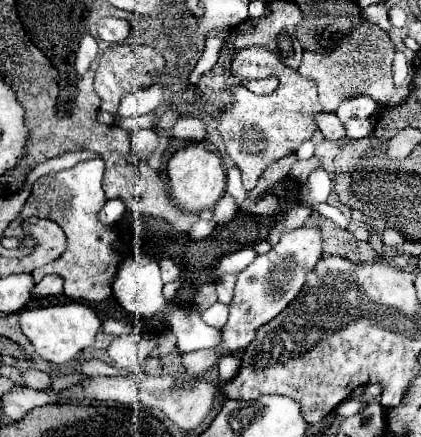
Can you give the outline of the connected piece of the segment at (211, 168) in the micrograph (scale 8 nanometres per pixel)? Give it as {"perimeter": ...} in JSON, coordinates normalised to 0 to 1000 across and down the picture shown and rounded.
{"perimeter":[[[489,318],[477,325],[454,325],[444,330],[444,339],[430,339],[420,343],[401,371],[397,371],[397,407],[401,407],[401,444],[411,453],[411,462],[439,481],[439,485],[477,485],[477,481],[492,481],[492,476],[506,476],[515,467],[515,458],[534,444],[534,384],[525,380],[525,362],[496,343],[492,330],[482,330]]]}

